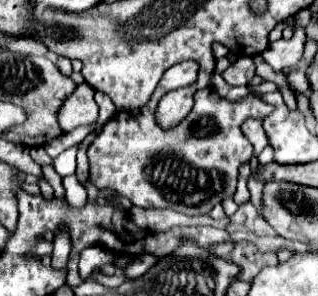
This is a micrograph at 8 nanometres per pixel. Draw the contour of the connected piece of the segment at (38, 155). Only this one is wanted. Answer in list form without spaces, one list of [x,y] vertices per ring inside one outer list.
[[[33,147],[30,150],[30,155],[33,160],[40,166],[53,165],[53,159],[45,152],[44,147]]]

